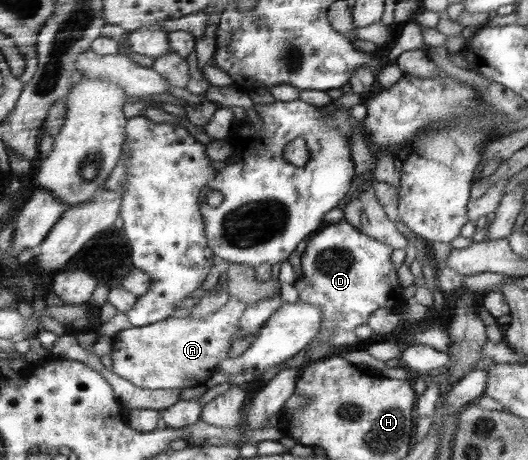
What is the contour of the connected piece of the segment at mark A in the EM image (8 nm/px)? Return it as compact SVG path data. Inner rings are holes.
M230 296L221 309L202 319L169 317L147 326L124 329L115 336L112 345L114 373L149 390L182 391L202 386L229 356L245 309L243 301Z

